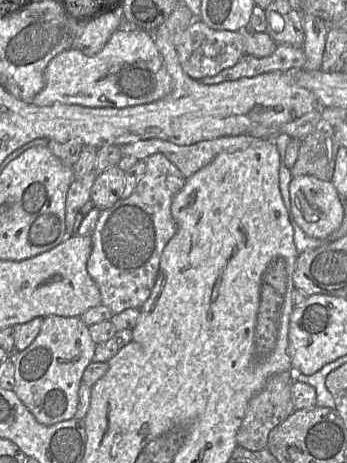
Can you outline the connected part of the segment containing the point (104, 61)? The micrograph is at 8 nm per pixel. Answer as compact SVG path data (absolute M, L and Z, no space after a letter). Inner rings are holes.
M117 29L104 48L93 56L80 50L69 48L53 57L44 70L44 88L34 97L37 106L50 106L54 103L76 104L91 108L124 108L148 104L160 100L172 91L172 79L167 72L164 59L158 51L149 32Z

